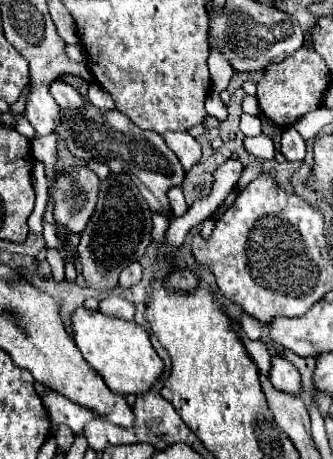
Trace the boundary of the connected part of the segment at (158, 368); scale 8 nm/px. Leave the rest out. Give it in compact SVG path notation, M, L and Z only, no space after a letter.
M76 308L72 314L72 334L86 362L104 378L106 386L116 394L142 394L152 388L164 370L164 362L150 344L148 332L128 320L108 318L98 310Z

